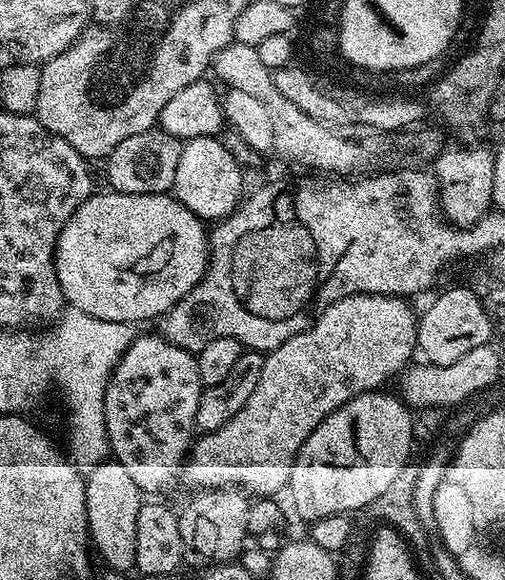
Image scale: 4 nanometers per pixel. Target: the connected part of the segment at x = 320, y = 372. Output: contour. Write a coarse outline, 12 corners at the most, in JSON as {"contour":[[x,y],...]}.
{"contour":[[359,293],[197,436],[192,491],[271,498],[314,427],[409,367],[418,313]]}

